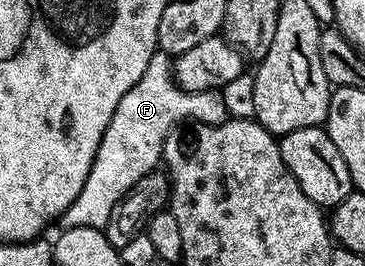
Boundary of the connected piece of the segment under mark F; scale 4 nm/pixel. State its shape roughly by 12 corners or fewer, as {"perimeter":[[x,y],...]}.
{"perimeter":[[157,52],[122,95],[64,229],[105,229],[181,123],[229,120]]}

